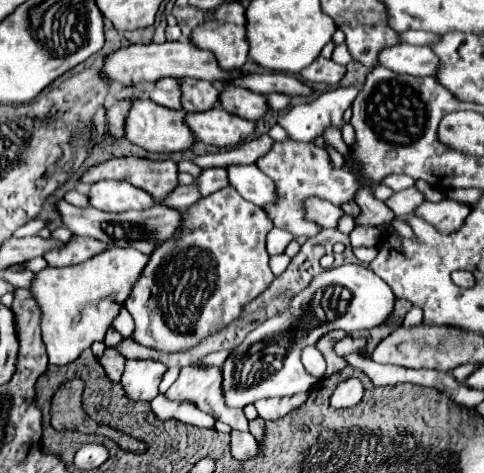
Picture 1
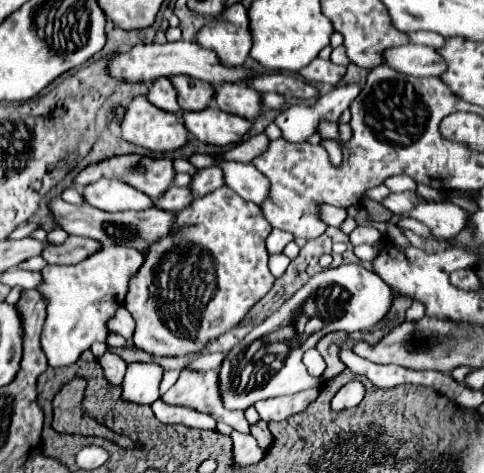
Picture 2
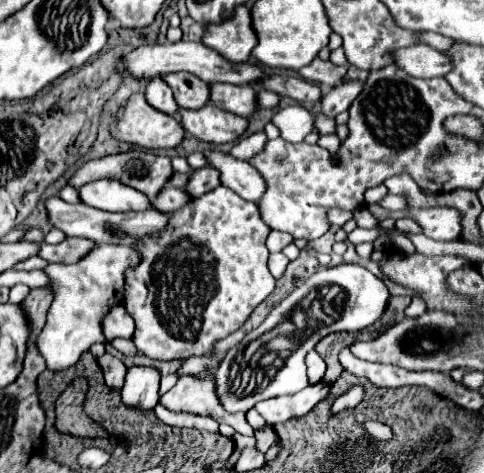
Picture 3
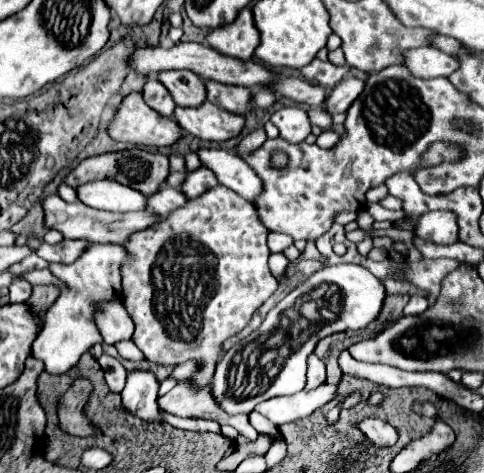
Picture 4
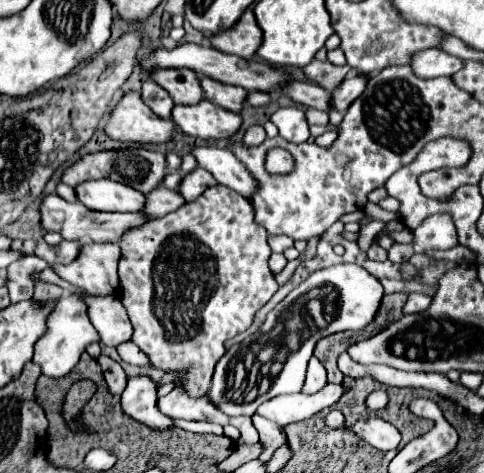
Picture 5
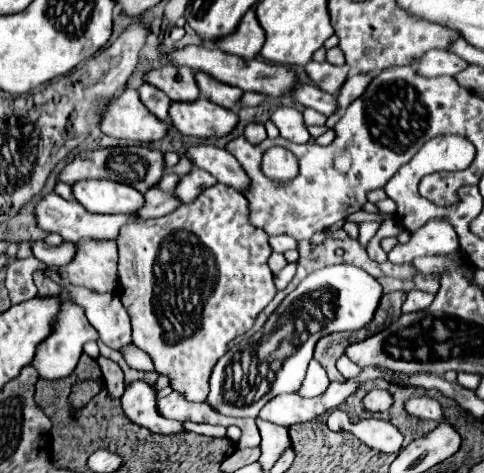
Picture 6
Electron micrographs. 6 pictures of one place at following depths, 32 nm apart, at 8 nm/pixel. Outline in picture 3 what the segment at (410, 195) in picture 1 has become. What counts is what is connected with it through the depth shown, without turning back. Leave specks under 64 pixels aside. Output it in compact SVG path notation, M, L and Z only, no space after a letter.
M388 194L382 202L382 208L386 210L408 210L408 200L404 196L396 196L396 194Z

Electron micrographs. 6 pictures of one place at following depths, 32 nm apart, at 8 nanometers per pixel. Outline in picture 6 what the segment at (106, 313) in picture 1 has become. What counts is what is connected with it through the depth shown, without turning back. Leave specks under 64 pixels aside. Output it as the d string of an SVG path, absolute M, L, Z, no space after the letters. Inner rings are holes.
M90 240L78 244L76 258L72 264L58 268L60 276L66 276L68 282L84 286L92 292L114 292L118 288L116 276L118 248L112 240ZM66 298L60 302L60 312L54 316L50 326L52 326L50 334L36 348L32 366L38 368L40 378L58 380L58 378L68 376L76 368L76 364L82 356L84 344L90 340L98 340L98 336L96 336L96 330L92 328L92 324L88 324L88 318L84 316L84 308L80 304L76 304L72 298Z

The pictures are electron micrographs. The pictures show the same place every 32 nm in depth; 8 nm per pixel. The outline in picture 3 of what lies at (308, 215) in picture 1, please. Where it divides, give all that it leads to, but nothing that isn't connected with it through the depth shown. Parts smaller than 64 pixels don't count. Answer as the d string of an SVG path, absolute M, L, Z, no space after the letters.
M328 208L328 216L326 218L328 218L328 222L332 226L342 226L346 220L352 218L352 214L346 212L346 210L340 210L340 208Z

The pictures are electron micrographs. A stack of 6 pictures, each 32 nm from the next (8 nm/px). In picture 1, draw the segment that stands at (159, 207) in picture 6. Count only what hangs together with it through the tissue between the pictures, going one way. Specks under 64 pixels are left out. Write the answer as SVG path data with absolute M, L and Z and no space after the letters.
M190 184L190 186L178 186L176 192L172 192L172 196L168 196L168 200L164 200L164 204L178 208L178 210L188 210L200 198L202 198L202 194L200 194L198 186Z

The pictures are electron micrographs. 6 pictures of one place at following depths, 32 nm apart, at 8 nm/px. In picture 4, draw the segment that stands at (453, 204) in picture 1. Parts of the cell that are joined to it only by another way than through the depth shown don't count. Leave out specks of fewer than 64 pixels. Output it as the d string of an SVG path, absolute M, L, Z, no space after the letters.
M450 210L424 212L418 218L416 234L436 244L452 244L458 240L458 218Z

